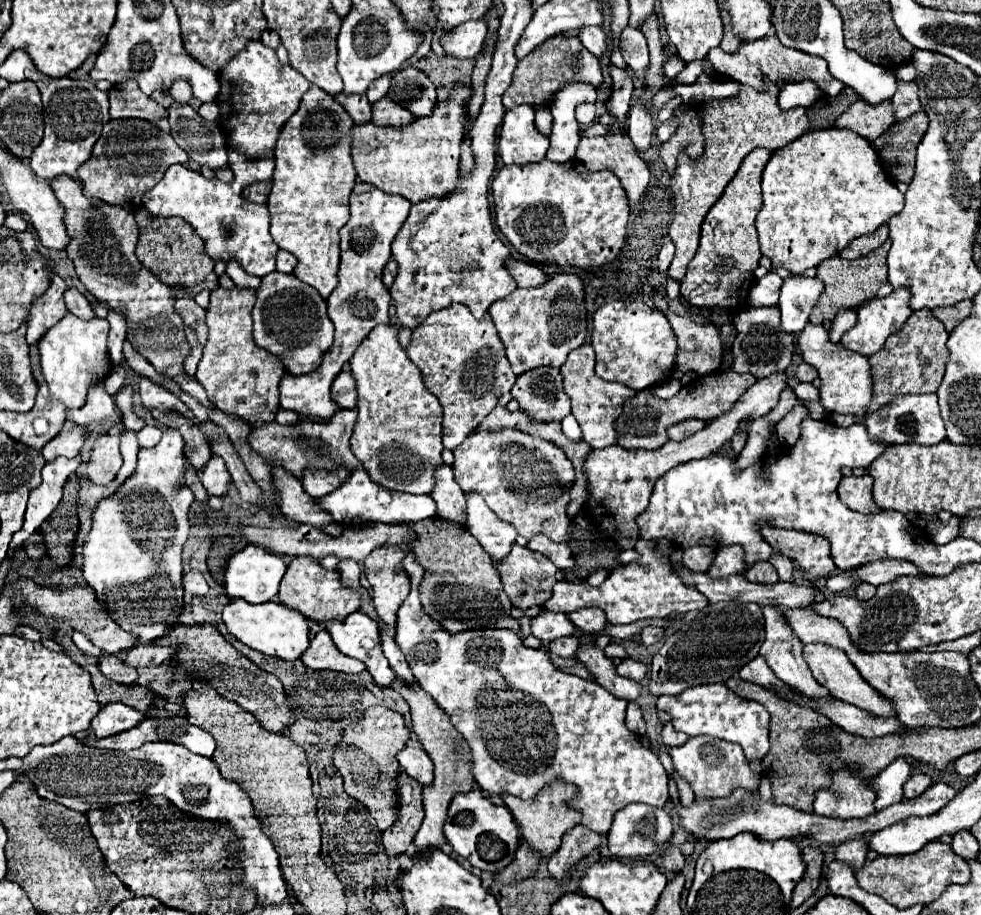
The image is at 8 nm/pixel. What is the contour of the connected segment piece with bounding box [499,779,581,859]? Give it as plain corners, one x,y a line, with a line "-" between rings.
557,779
557,781
549,783
547,787
543,787
537,793
537,797
531,797
531,799
519,799
519,797
513,797
513,795
507,795
507,793
501,793
499,797
503,799
505,807
511,811
513,819
521,827
523,839
535,851
539,851
545,859
549,859
549,855
559,849
563,833
581,821
581,813
577,813
577,809
567,805
569,799
573,799
575,795
577,795
577,787
575,785
569,785
569,783
563,783
563,781

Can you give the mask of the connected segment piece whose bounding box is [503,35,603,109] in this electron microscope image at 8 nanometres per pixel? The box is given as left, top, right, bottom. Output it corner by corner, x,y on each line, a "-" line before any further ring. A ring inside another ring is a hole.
555,35
549,41
541,43
537,49
533,49
527,57
519,59
515,73
513,73
513,81
509,85
509,89
503,93
503,107
505,109
513,109
515,105
527,103
527,105
549,105
549,101
553,99
553,93
563,87
565,83
571,81
585,81
591,83
595,87
601,85
601,67
599,67
599,59
593,57
593,53
589,53
581,41
577,37
563,37
563,35

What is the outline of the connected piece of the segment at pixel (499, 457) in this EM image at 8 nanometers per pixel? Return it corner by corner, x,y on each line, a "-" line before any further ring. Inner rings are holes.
505,429
497,433
473,433
469,435
455,451
455,461
453,461
453,475
455,481
461,485
465,491
477,491
483,495
485,503
497,513
499,519
511,523
519,535
525,539
531,539
537,533
545,533
553,541
567,541
569,539
569,517
565,515
565,507
569,503
569,493
567,487
575,479
575,471
571,461
565,457
565,453
555,447
549,441
529,437
521,431
515,429

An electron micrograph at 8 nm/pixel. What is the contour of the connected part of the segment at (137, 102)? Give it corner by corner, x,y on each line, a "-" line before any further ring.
125,81
121,85
113,87
113,93
109,95
111,103
111,117
123,119
123,117
139,117
153,125
157,125
163,131
169,131
167,121
167,109
141,93
137,81

